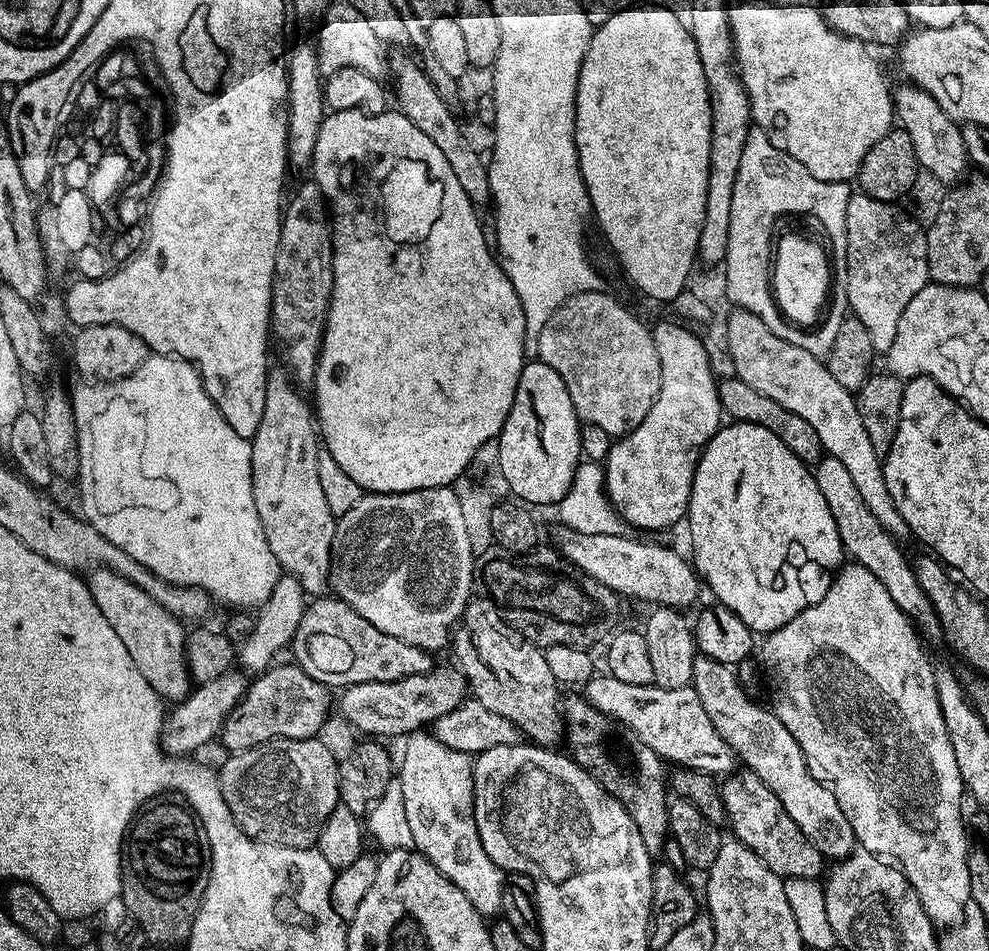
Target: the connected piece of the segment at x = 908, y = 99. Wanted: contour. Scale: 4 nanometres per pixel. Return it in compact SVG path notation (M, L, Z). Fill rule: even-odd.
M904 82L901 85L901 88L895 89L894 92L894 116L897 121L900 119L899 127L910 134L911 145L914 146L914 153L917 154L919 167L925 173L928 171L934 179L941 180L946 184L945 186L952 186L963 181L969 171L970 161L966 154L966 146L962 142L960 124L952 120L950 114L946 114L946 110L942 110L942 106L938 106L938 102L934 102L934 98L930 98L930 94L926 94L926 90L916 87L911 82Z

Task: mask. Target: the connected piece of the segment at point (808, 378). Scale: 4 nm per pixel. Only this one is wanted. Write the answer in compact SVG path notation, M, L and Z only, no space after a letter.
M733 307L728 316L728 325L724 328L726 347L734 360L737 370L736 378L746 382L751 389L758 391L778 402L793 414L806 418L814 426L815 433L821 442L823 451L833 456L846 466L855 488L859 489L867 509L876 517L881 526L895 538L907 537L909 526L898 512L894 500L886 488L883 476L883 463L878 454L874 454L869 435L862 426L861 415L856 405L857 397L846 390L846 386L834 382L827 363L821 357L810 354L810 350L802 350L802 346L794 346L794 342L786 342L786 338L778 338L754 314L745 308Z

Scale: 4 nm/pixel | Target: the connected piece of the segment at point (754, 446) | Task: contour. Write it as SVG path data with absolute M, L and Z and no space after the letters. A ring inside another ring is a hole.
M735 420L727 424L720 427L713 438L708 440L695 470L686 517L687 524L690 524L690 540L694 556L692 562L701 581L714 591L716 599L721 605L735 612L753 633L767 634L775 629L780 629L786 622L790 622L790 619L807 608L810 599L815 597L814 590L821 589L820 580L824 576L824 570L837 569L843 563L844 551L838 527L822 493L820 493L813 471L799 460L798 456L773 431L761 426L757 421Z

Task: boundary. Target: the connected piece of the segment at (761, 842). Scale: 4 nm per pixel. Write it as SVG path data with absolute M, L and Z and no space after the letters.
M736 770L725 780L728 781L720 784L720 793L726 824L732 827L731 835L735 839L754 850L754 854L784 880L814 880L821 875L820 871L825 871L826 857L798 830L794 818L782 810L782 802L778 802L774 790L770 790L762 778L747 770Z

